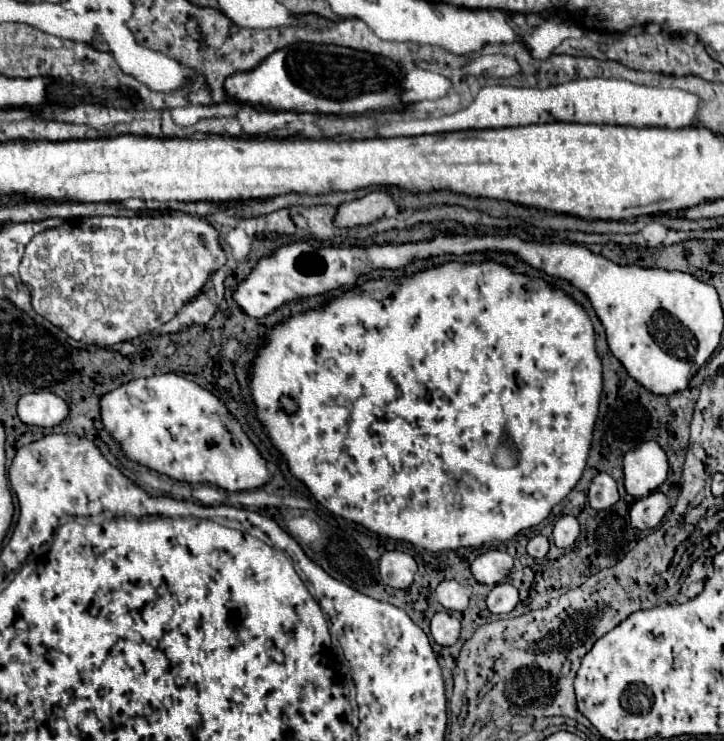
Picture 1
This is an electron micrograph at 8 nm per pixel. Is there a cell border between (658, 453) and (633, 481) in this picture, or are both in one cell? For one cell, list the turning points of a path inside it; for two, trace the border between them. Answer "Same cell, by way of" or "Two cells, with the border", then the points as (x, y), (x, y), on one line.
Same cell, by way of (646, 467)

